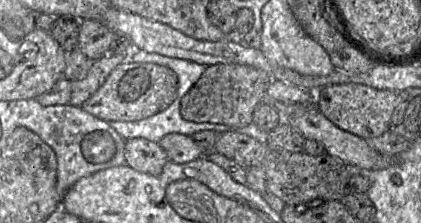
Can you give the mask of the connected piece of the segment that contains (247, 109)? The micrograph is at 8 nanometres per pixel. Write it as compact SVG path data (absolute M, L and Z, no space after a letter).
M215 64L207 66L193 87L183 96L181 101L181 116L196 123L214 123L240 129L253 122L255 107L266 98L266 90L272 81L271 76L264 70L240 64Z

